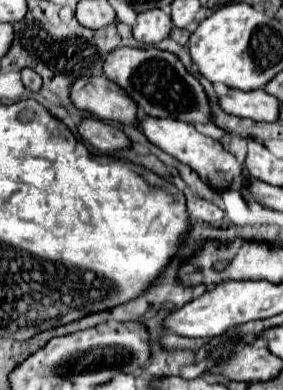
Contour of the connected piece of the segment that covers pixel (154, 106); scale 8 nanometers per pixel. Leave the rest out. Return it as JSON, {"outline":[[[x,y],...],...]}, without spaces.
{"outline":[[[116,48],[106,58],[106,78],[122,86],[130,98],[152,118],[174,118],[182,122],[212,122],[210,100],[202,84],[184,68],[178,56],[158,48]]]}

